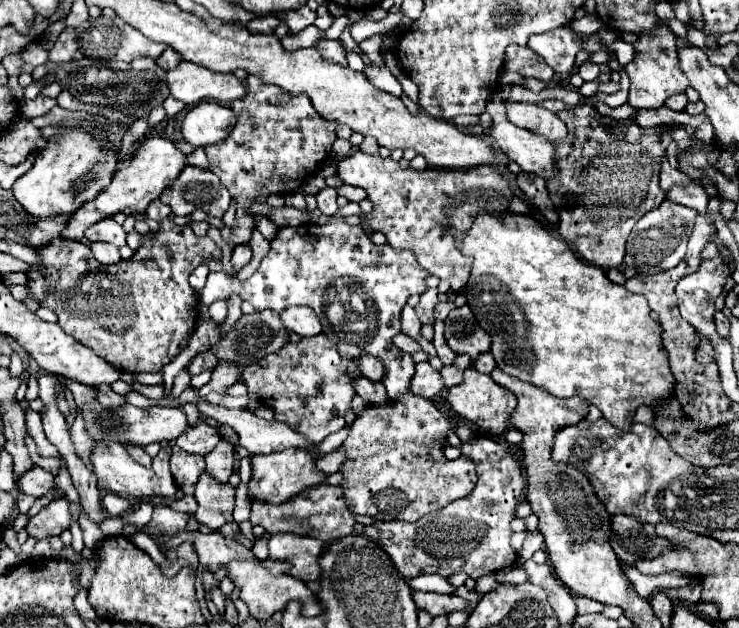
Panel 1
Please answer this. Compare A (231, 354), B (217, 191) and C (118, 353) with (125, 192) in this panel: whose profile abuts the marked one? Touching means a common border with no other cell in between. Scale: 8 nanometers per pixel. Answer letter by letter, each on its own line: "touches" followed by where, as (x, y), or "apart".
A: apart
B: touches (173, 181)
C: touches (70, 238)

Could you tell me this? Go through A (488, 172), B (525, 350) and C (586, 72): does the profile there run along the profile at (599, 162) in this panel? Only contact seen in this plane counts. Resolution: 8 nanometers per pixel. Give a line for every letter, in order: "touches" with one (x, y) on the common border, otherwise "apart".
A: apart
B: touches (577, 255)
C: apart

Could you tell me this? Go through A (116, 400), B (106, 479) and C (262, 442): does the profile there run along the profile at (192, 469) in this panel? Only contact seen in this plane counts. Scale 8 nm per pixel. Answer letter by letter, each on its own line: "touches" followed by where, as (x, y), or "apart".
A: apart
B: touches (170, 470)
C: apart

